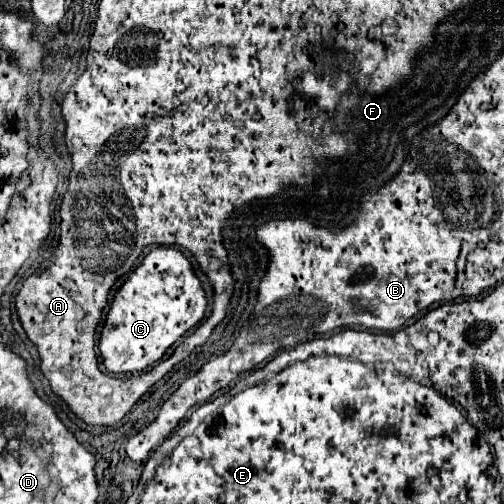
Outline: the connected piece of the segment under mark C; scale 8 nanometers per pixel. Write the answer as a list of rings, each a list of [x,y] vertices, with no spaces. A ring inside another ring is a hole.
[[[171,246],[153,248],[143,258],[143,262],[127,276],[121,288],[115,292],[109,314],[103,322],[103,328],[99,334],[99,352],[107,372],[125,374],[125,372],[143,372],[151,368],[155,362],[163,358],[169,346],[173,346],[191,326],[197,326],[203,320],[205,308],[207,308],[205,290],[199,278],[195,276],[189,260]]]

